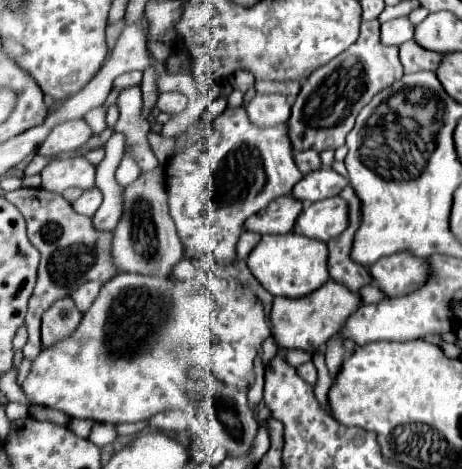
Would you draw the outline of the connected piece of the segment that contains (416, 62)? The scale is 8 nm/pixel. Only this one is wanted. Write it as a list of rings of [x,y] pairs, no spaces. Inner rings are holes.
[[[411,39],[399,48],[399,58],[405,74],[421,72],[421,70],[437,70],[441,66],[445,54],[433,52],[419,46],[414,39]]]

